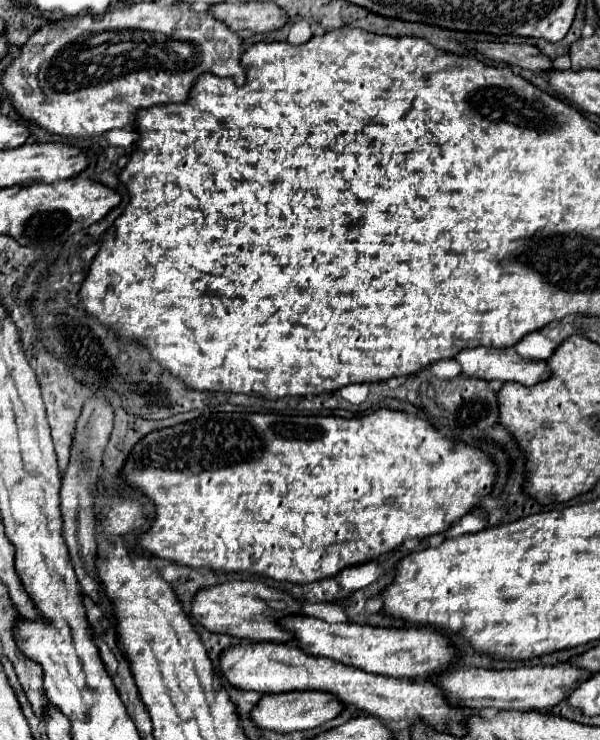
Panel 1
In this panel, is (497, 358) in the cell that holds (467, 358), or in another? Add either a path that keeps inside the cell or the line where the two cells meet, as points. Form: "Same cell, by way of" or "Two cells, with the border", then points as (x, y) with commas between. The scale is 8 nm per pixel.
Same cell, by way of (482, 359)

